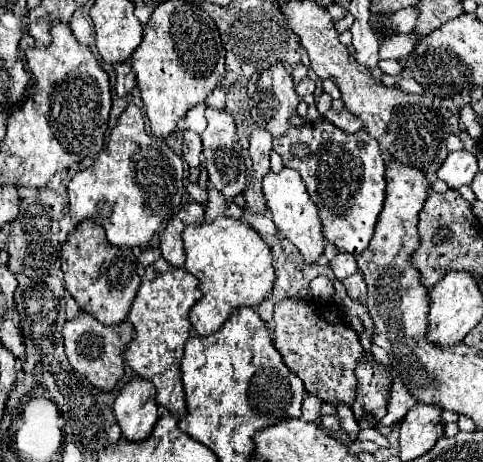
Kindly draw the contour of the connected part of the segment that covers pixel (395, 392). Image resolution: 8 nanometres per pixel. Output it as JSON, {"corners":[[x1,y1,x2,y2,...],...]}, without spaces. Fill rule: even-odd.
{"corners":[[394,377,394,381,392,381,392,397,390,397,390,403,388,403,388,413,380,421,380,425,392,425,396,421,402,421,404,415,414,407,414,403,416,403,416,399,406,391,402,379]]}

